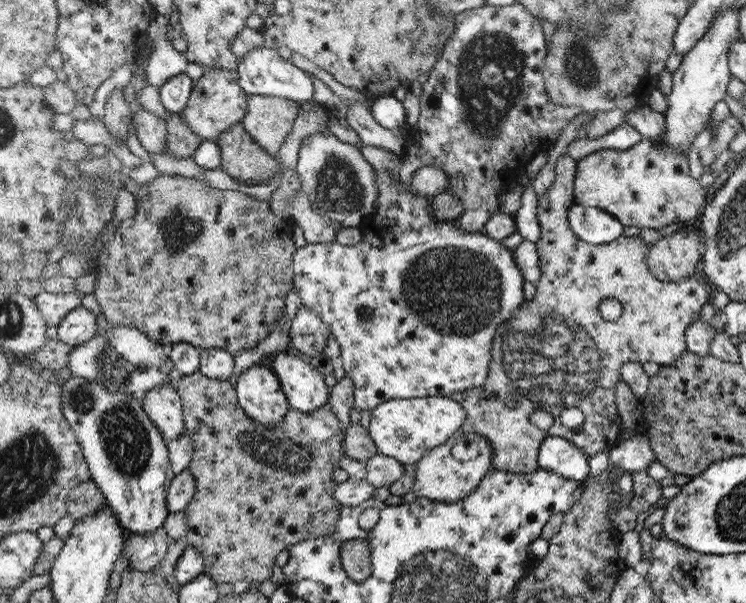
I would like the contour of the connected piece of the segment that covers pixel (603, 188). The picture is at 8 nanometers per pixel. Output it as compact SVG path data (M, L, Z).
M642 139L628 150L600 149L578 162L575 173L574 200L576 205L604 209L618 218L624 227L636 226L661 231L672 224L693 219L703 210L706 188L700 179L690 176L689 160L682 152L661 146L657 140Z

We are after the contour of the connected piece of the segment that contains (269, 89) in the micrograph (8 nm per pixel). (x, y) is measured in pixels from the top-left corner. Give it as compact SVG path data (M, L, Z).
M264 46L251 49L246 55L238 58L238 67L235 70L237 80L248 96L253 94L266 94L286 97L299 102L312 100L314 83L306 72L280 57L277 49Z

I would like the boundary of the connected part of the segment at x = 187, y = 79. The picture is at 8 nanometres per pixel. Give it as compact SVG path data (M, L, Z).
M182 73L171 78L160 88L162 103L171 115L185 112L196 85L197 81L192 76Z

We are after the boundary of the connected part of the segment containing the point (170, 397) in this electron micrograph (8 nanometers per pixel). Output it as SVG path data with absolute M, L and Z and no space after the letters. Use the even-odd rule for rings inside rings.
M177 383L164 384L152 390L144 398L144 403L148 416L155 421L168 442L179 440L187 434L184 402Z

